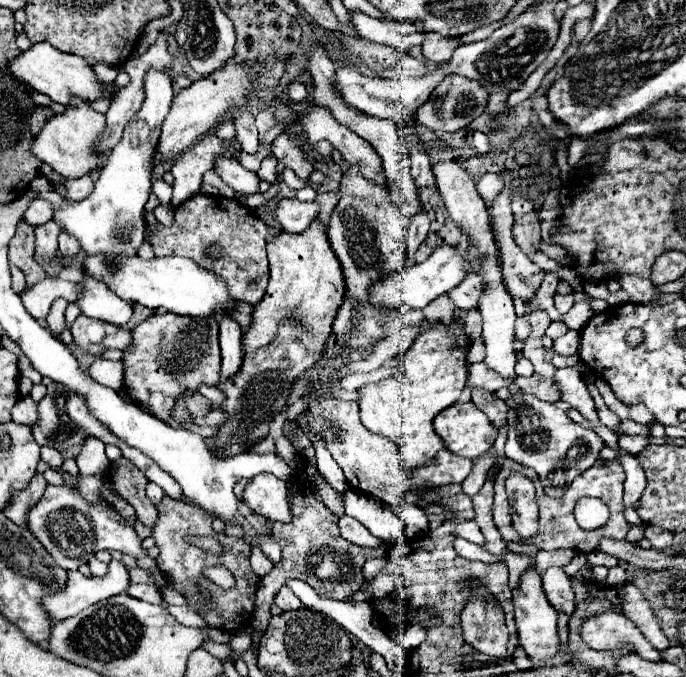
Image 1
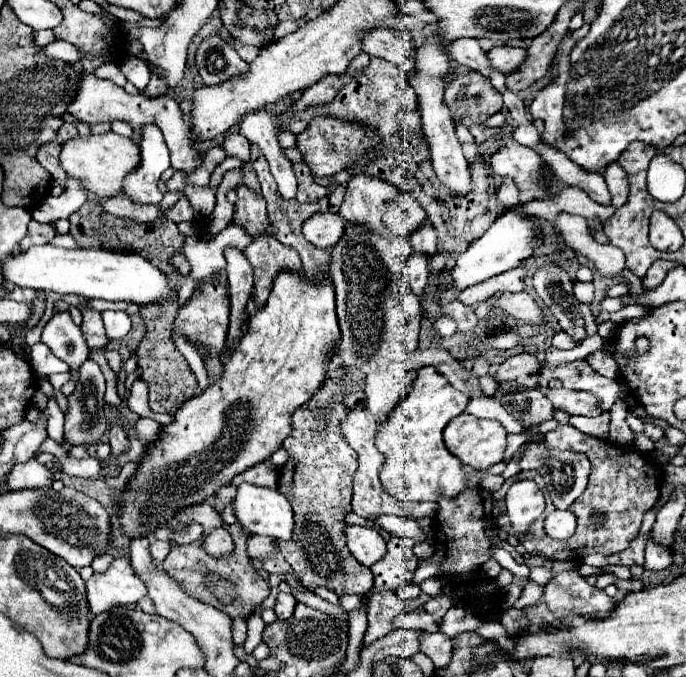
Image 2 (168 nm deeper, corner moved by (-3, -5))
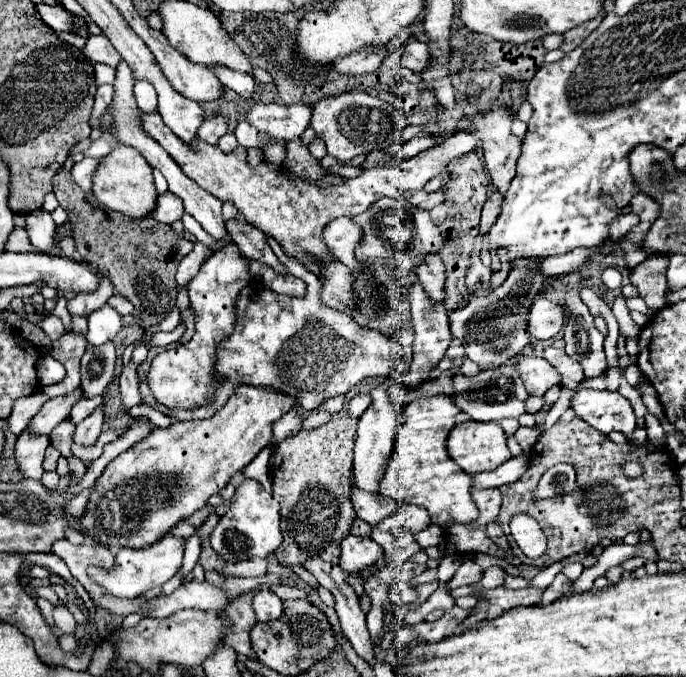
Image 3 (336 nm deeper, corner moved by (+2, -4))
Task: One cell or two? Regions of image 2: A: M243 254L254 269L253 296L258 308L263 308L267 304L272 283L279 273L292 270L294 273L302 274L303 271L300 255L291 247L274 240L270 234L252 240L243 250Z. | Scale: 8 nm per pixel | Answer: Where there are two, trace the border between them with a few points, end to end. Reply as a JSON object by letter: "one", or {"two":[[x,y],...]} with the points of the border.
{"A":"one"}

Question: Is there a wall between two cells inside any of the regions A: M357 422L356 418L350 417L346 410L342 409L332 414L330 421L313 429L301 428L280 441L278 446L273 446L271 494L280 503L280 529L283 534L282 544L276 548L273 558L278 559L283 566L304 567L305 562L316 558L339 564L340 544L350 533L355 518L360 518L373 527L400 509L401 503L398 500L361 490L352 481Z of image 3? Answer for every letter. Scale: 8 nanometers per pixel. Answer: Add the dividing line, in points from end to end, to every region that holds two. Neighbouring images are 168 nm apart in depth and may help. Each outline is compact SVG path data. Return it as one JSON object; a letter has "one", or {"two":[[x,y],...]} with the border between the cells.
{"A":{"two":[[351,480],[349,500],[357,517]]}}

